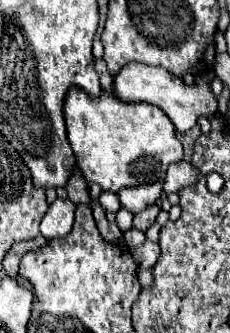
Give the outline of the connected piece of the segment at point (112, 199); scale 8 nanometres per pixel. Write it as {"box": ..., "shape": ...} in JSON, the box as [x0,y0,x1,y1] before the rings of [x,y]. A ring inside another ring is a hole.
{"box":[97,192,121,212],"shape":[[[103,192],[97,202],[101,204],[101,208],[103,208],[105,212],[117,212],[117,210],[121,208],[119,198],[117,198],[117,194],[113,194],[113,192]]]}

